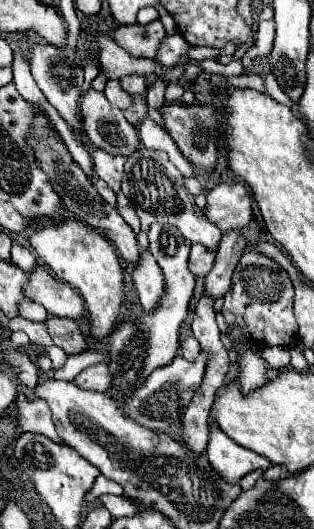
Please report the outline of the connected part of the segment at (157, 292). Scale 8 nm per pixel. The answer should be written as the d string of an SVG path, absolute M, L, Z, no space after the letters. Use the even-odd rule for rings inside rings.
M143 251L141 263L133 271L133 283L143 311L153 313L153 309L157 309L157 303L165 295L165 277L149 251Z

